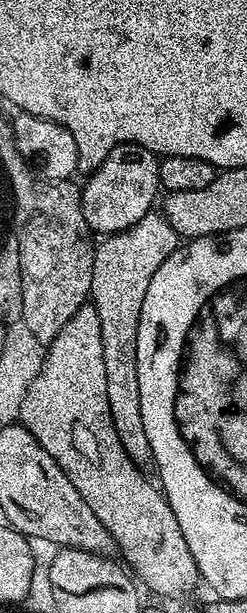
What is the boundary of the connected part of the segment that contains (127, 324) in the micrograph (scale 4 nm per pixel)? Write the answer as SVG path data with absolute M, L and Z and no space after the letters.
M149 212L146 216L142 216L142 220L138 220L138 224L134 224L130 228L126 228L117 234L109 234L101 242L104 243L99 243L96 246L96 255L94 256L90 302L91 305L96 307L98 321L102 324L102 360L106 360L106 400L110 400L110 416L114 420L114 432L118 432L118 440L122 440L122 448L126 448L126 454L130 456L130 460L134 460L136 466L148 468L153 465L153 461L150 439L146 437L146 428L142 424L142 400L138 396L138 324L142 316L142 300L146 300L146 292L150 289L150 280L154 277L154 272L158 272L158 268L162 268L166 256L170 256L176 250L176 247L181 245L182 239L179 234L174 232L170 220L166 220L163 213Z

